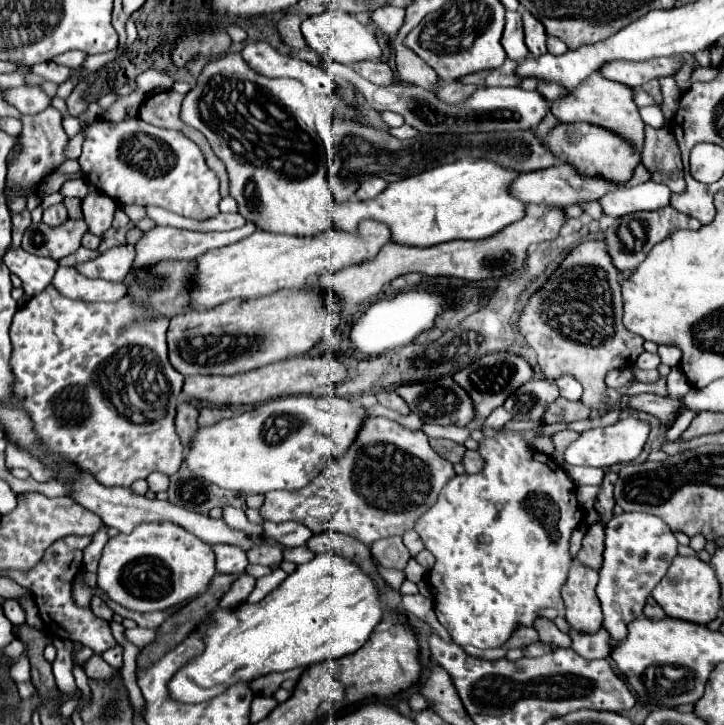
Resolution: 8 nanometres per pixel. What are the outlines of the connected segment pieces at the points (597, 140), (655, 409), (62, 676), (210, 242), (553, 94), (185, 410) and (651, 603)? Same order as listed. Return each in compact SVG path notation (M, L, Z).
M559 123L549 131L545 139L541 139L557 161L569 162L583 175L605 177L617 183L627 183L633 177L637 165L641 165L641 153L625 139L617 139L613 131L605 131L603 127L593 127L591 123Z
M635 395L635 397L629 397L627 407L635 409L635 411L645 411L645 413L657 415L663 423L673 419L677 415L677 411L679 411L677 399L659 397L659 395Z
M53 639L53 645L57 649L57 659L53 663L55 683L65 695L73 695L77 691L77 685L73 679L73 661L71 661L73 643L69 643L67 639Z
M247 223L241 229L233 229L225 233L217 233L217 231L199 233L199 231L187 231L187 229L177 229L177 227L153 227L145 231L143 237L135 243L135 265L149 267L149 265L157 265L161 259L195 259L197 255L203 255L205 251L211 251L229 243L237 243L249 237L253 231L257 231L255 223Z
M539 83L537 91L541 91L541 95L545 95L545 99L549 101L557 101L559 97L567 95L567 89L561 87L559 83Z
M181 401L177 405L177 417L175 417L175 429L177 429L177 435L181 437L181 443L187 447L193 433L197 431L197 415L199 415L199 409L189 403L189 401Z
M649 597L647 599L647 605L645 605L645 617L653 617L653 619L661 619L661 617L665 617L665 611L657 605L657 601L653 599L653 597Z

